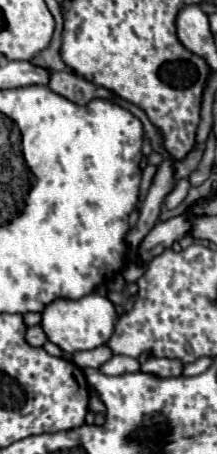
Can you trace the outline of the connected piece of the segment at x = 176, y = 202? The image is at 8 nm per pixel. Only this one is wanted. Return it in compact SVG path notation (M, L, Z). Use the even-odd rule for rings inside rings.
M187 179L177 181L171 191L166 197L166 207L173 209L179 206L186 198L191 185Z

